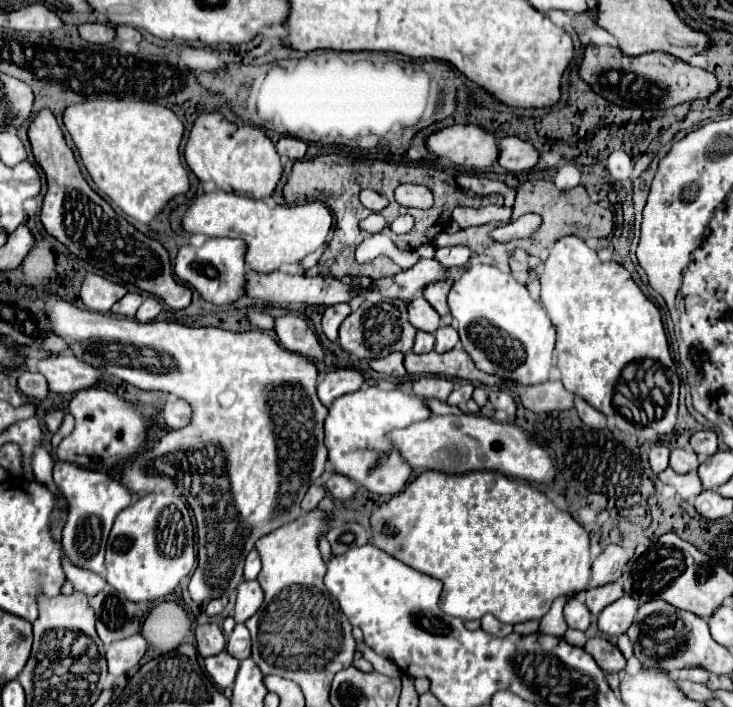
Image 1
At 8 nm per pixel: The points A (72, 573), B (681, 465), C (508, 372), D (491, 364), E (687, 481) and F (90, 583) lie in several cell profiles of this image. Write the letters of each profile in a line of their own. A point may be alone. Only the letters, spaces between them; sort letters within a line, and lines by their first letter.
A F
B
C D
E

